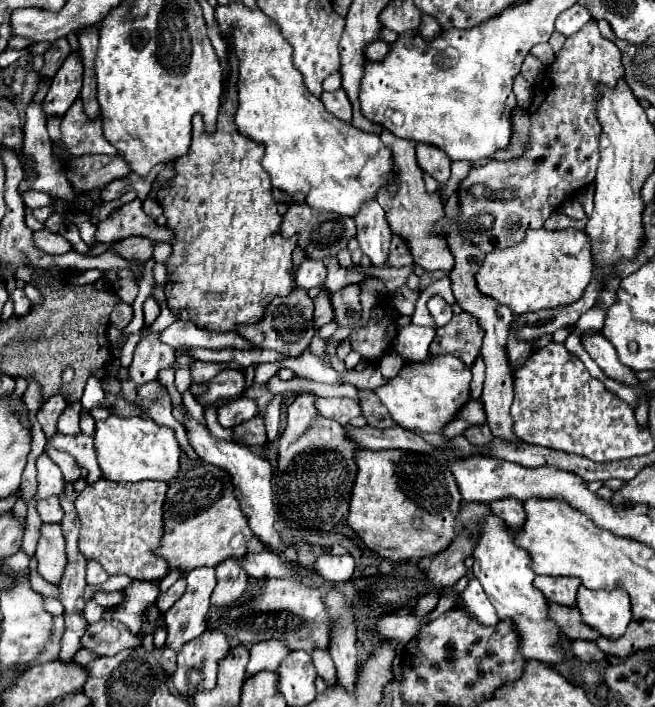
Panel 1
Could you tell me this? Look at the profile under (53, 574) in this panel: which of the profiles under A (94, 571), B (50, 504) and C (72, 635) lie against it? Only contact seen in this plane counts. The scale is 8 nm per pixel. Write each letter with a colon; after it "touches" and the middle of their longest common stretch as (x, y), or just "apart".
A: apart
B: touches (51, 522)
C: touches (64, 553)

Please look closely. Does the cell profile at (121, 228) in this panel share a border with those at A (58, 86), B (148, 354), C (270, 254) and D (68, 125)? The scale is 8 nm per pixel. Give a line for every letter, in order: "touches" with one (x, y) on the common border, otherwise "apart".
A: apart
B: apart
C: touches (173, 232)
D: apart

